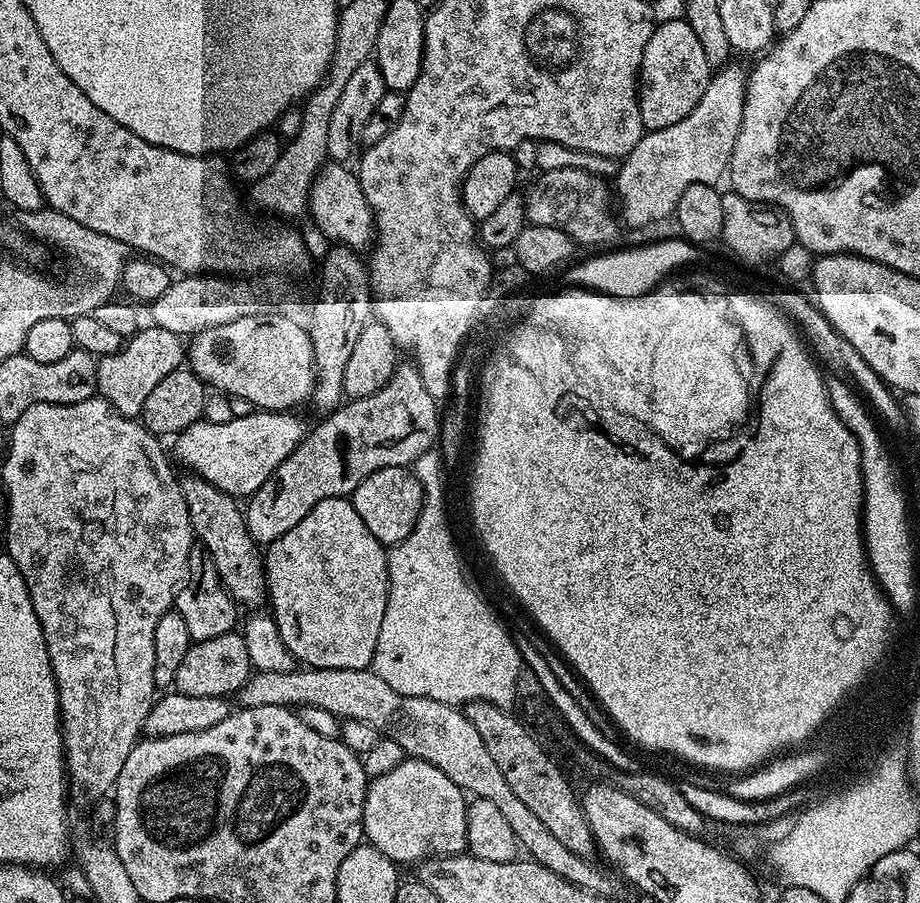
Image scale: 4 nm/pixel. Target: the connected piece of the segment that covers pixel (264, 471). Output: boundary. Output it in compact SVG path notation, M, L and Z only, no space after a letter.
M254 410L249 415L233 416L230 422L210 422L202 418L176 433L176 456L188 467L185 469L189 473L201 476L206 482L218 486L218 490L237 498L250 497L307 436L308 426L296 415L294 412Z

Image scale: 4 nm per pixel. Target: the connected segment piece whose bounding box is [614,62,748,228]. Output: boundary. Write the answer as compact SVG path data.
M729 62L724 65L723 68L717 68L715 71L711 73L710 79L708 81L708 85L706 86L706 90L702 94L702 98L698 102L698 106L694 106L694 110L690 110L690 114L686 114L686 118L682 118L682 122L674 122L674 126L666 126L665 128L654 128L648 131L645 131L644 137L641 138L641 140L638 142L638 146L634 146L634 150L630 150L627 154L627 156L623 157L622 163L624 164L620 168L620 173L616 176L616 188L614 184L614 196L615 199L618 201L618 208L620 204L620 212L619 215L622 217L624 215L624 220L626 223L629 224L632 228L644 228L647 226L648 223L651 222L651 220L664 220L673 215L675 213L676 207L678 206L678 198L682 198L682 190L686 190L686 186L694 186L695 184L714 184L719 185L721 183L720 179L723 181L725 179L726 173L728 171L728 163L730 162L730 158L734 154L734 142L738 142L738 130L742 126L742 110L744 109L744 99L746 98L746 90L748 89L748 72L746 71L746 68L743 68L742 65L736 64L737 62Z

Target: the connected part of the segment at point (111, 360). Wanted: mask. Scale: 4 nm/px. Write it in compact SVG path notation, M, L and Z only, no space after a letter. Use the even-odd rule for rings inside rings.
M156 328L147 332L141 330L127 337L117 352L97 359L97 386L99 399L106 401L111 408L123 416L139 417L146 397L154 386L170 374L170 370L181 367L186 360L186 344L178 334L170 330Z

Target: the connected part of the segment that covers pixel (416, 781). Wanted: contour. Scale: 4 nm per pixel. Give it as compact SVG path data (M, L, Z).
M404 758L389 772L371 777L364 803L364 840L400 866L463 853L468 847L466 793L438 766Z

